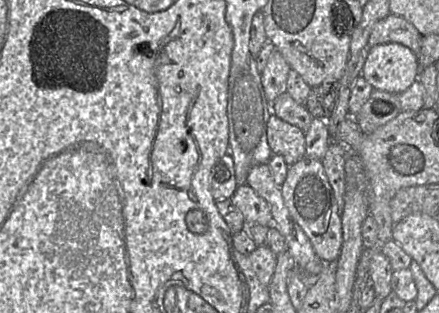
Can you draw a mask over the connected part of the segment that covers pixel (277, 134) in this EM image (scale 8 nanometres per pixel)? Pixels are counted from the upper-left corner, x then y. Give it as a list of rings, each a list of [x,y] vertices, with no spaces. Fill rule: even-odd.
[[[272,113],[267,123],[267,141],[275,155],[281,155],[288,166],[306,155],[305,132]]]

